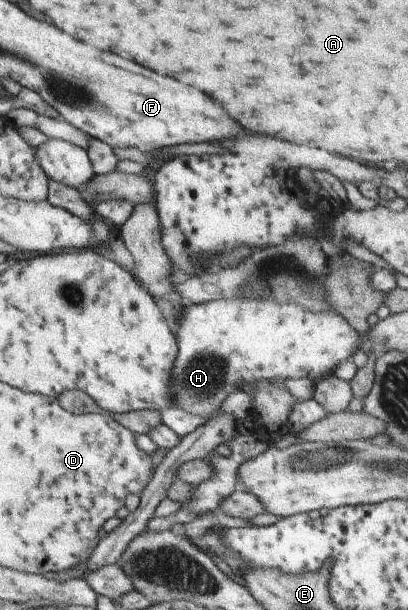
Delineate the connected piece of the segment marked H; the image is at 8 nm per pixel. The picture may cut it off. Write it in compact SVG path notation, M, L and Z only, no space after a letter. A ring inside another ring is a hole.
M224 298L217 299L215 302L206 302L199 304L183 304L181 308L181 314L174 316L174 322L178 325L177 330L173 334L175 342L177 342L177 356L173 360L173 366L171 366L171 378L169 378L169 394L173 394L173 408L181 408L181 410L187 410L191 414L197 414L197 416L208 417L213 412L217 412L217 408L223 404L223 400L233 394L233 392L239 391L239 386L243 384L249 384L249 382L259 382L264 380L283 380L286 378L309 378L313 383L319 378L329 375L329 372L333 372L339 362L347 361L351 359L351 356L357 350L359 346L359 333L353 330L347 320L341 317L336 312L309 312L309 310L303 310L301 306L297 304L291 304L291 302L285 304L277 304L277 302L271 302L271 300L259 300L259 298Z

